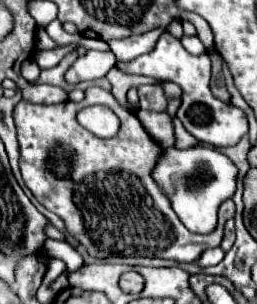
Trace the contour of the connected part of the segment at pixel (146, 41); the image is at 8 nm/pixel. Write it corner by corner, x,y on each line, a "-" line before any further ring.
152,29
144,35
132,35
120,41
110,41
110,49
116,55
116,61
134,61
136,57
148,53
154,49
158,37
162,35
164,29

